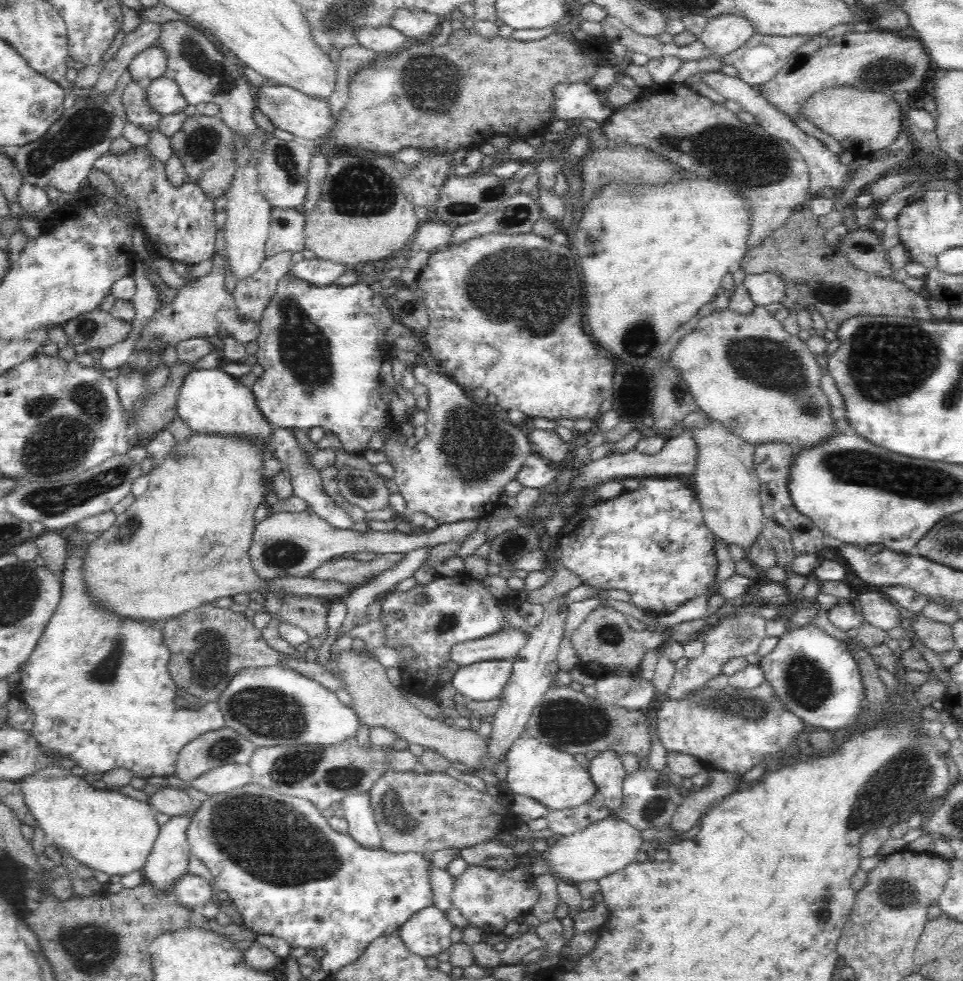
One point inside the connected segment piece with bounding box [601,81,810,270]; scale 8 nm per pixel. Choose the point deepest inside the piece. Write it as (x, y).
(703, 137)

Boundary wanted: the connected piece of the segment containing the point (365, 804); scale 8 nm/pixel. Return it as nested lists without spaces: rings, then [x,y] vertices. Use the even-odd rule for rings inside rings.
[[[369,791],[348,794],[339,804],[348,821],[348,835],[362,847],[381,848],[381,835],[373,816]]]

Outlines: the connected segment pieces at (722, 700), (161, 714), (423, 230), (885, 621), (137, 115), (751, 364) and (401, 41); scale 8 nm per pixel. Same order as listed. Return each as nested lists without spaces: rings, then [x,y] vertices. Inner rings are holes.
[[[765,676],[762,684],[758,684],[756,688],[740,690],[728,685],[719,690],[708,686],[684,700],[676,701],[666,698],[660,704],[656,718],[658,718],[656,720],[658,736],[668,752],[696,756],[705,769],[715,768],[716,771],[734,773],[738,776],[746,774],[754,766],[766,762],[768,758],[773,757],[778,752],[782,752],[790,746],[796,746],[798,738],[800,736],[806,737],[810,730],[799,716],[790,712],[782,704]]]
[[[86,545],[67,552],[66,566],[61,576],[61,599],[59,605],[56,607],[52,620],[50,620],[42,638],[31,652],[29,659],[19,668],[21,678],[16,685],[14,694],[31,708],[33,712],[33,726],[30,731],[33,737],[40,743],[40,746],[51,754],[59,754],[61,758],[73,760],[80,768],[84,768],[86,773],[103,775],[105,772],[110,772],[110,770],[115,768],[124,768],[138,778],[174,775],[179,752],[185,744],[188,744],[200,735],[206,734],[206,732],[217,731],[225,727],[225,718],[221,711],[220,703],[217,701],[205,702],[193,708],[179,707],[174,703],[174,693],[177,686],[170,678],[170,673],[168,673],[166,668],[170,651],[162,643],[162,624],[137,622],[136,620],[120,618],[120,616],[111,616],[108,614],[108,611],[102,611],[98,605],[94,605],[90,601],[90,595],[88,595],[86,585],[84,585],[84,575],[82,575],[84,552],[86,552]]]
[[[438,220],[422,222],[415,232],[413,243],[409,243],[409,254],[416,250],[442,250],[453,237],[453,230]]]
[[[876,592],[862,593],[858,598],[863,621],[886,632],[898,628],[904,613],[889,598]]]
[[[135,78],[125,86],[122,95],[126,113],[125,121],[147,131],[159,130],[159,122],[163,114],[159,114],[148,102],[147,86],[147,81]]]
[[[757,306],[752,312],[744,315],[744,313],[738,313],[730,308],[721,311],[712,311],[711,314],[705,316],[697,324],[697,328],[691,334],[682,337],[676,350],[671,352],[670,361],[672,365],[682,373],[684,381],[688,384],[690,392],[698,410],[705,413],[710,420],[716,421],[719,424],[724,425],[730,433],[738,436],[739,439],[746,441],[748,444],[752,444],[757,447],[759,444],[766,443],[780,443],[786,444],[792,449],[792,452],[797,455],[802,449],[813,449],[823,445],[830,437],[836,436],[838,433],[837,426],[835,424],[835,418],[829,404],[829,400],[821,389],[821,378],[824,374],[824,370],[817,361],[817,355],[814,355],[810,348],[802,342],[797,336],[787,334],[785,327],[781,322],[776,320],[774,315],[770,315],[765,306]]]
[[[362,27],[355,33],[360,45],[386,54],[400,52],[406,46],[406,42],[410,41],[405,34],[394,27]]]

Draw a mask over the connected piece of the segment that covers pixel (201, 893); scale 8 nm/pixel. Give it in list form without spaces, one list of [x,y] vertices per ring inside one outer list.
[[[188,875],[176,884],[175,898],[184,908],[202,909],[208,902],[211,902],[210,899],[214,893],[214,884],[212,882]]]

